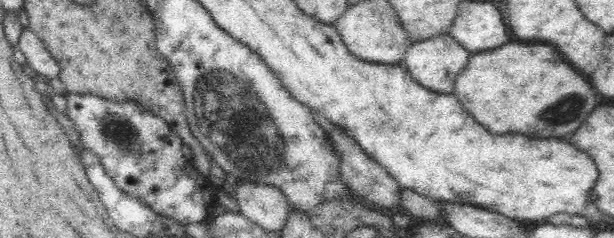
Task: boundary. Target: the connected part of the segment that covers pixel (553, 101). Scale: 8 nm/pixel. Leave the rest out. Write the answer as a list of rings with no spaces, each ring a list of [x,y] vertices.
[[[502,44],[498,48],[471,53],[464,70],[455,78],[453,93],[458,97],[464,110],[476,123],[488,129],[488,133],[522,134],[530,138],[548,139],[574,132],[594,110],[598,94],[590,82],[564,62],[564,56],[556,48],[546,44]]]

